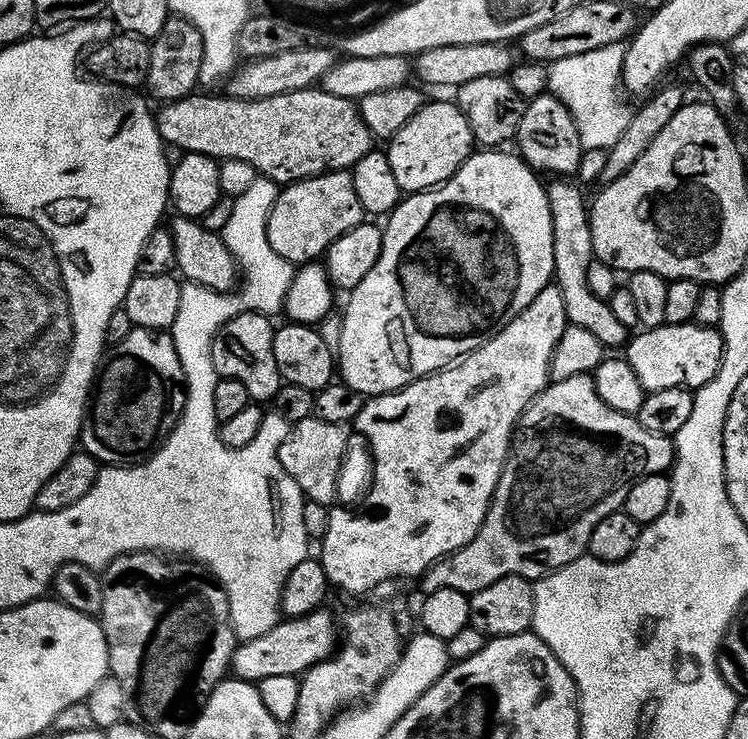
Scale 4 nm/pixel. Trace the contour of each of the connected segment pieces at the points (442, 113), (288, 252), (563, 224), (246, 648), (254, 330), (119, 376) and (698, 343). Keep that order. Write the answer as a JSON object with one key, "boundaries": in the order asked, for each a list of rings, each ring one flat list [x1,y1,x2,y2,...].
{"boundaries":[[[451,99,425,102,387,141,386,151,390,158,390,166,394,170,394,179,398,182,401,193,426,192,429,188,439,188,460,169,462,162,474,151,474,141,470,122,462,114,462,110]],[[351,171,323,172,305,180,295,180,277,191,274,206,270,206,270,218,266,222,266,238,270,238,270,250,274,250,274,254,282,254,282,258,289,260,293,266,299,266,319,261,339,236,346,234,346,230,354,230,354,226,365,223,365,220,366,213,354,191]],[[556,178,551,185,547,185,548,205,550,206,550,214,552,215,552,229,554,230,554,283,562,294,562,302,566,302,566,314,568,315,568,323,574,326,582,326,582,330,590,330,590,334,594,334,605,349,616,350,616,348,625,343,629,339,630,330,618,320,614,310,610,310,610,306,606,300,598,298,598,294,594,294,594,290,590,290,590,282,588,281,588,271,590,270,590,262,593,260,592,239,590,238,590,226,588,225,589,205,586,203,586,196,579,192,568,178]],[[321,606,304,616,281,619,266,634,258,634,252,640,237,643,230,669,233,677,257,681,274,674,290,674,299,677,308,668,327,660,338,647,338,620]],[[239,312,218,330,212,343,212,361,220,376,238,378,252,402,271,402,282,383,274,362,274,324,261,312]],[[133,327,132,332,122,338,122,342,111,345,100,357,84,421,80,423,79,447,104,466,143,464,163,446,168,435,175,432,180,412,184,408,185,391,182,362,178,362,178,350,174,350,171,335,164,330]],[[695,322,686,324,662,323,656,328,637,331,627,341,626,358,642,382,645,393,666,390,667,388,700,388,718,370,724,353,724,340,715,327]]]}

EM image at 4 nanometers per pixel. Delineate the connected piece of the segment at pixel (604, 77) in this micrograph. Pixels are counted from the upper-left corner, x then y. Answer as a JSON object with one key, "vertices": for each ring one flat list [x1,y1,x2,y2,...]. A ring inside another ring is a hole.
{"vertices":[[623,43,610,44,548,65,548,91,563,102,566,110,570,110,574,126,578,130,581,149,612,150,615,144,617,147,624,139,624,131,633,114,633,109,627,108,620,101,620,71,624,65,624,49]]}

